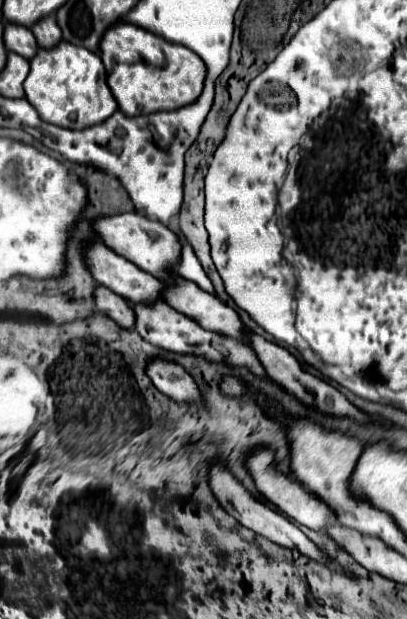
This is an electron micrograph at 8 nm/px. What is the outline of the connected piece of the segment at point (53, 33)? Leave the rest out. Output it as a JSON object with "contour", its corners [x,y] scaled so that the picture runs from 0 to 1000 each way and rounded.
{"contour":[[[108,27],[103,34],[93,34],[84,44],[79,44],[79,53],[93,66],[93,76],[113,79],[113,76],[133,76],[152,66],[152,50],[138,37],[138,31],[128,27]]]}

